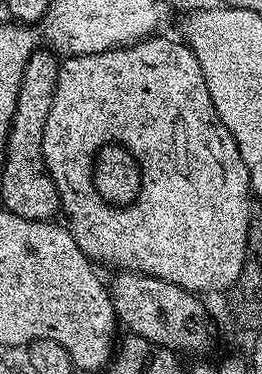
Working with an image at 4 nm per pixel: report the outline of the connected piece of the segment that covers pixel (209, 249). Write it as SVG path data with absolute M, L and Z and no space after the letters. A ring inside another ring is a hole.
M151 37L142 40L140 43L131 43L129 47L114 47L111 51L104 53L92 53L83 55L81 53L71 54L69 57L61 60L58 69L58 80L56 81L56 97L52 97L52 109L48 109L48 121L44 125L44 161L48 173L58 190L58 201L60 204L61 214L66 214L65 222L68 224L69 231L74 235L76 244L86 254L91 261L97 261L99 264L111 263L112 266L118 267L122 271L138 271L142 275L151 275L160 281L168 281L172 285L180 285L186 291L197 291L199 288L222 287L230 283L231 279L238 273L240 262L242 262L243 240L246 232L246 171L242 169L242 163L239 163L238 153L234 152L235 140L232 140L231 133L219 126L218 120L215 119L216 109L212 105L212 97L208 97L208 85L204 81L204 73L200 69L200 61L190 52L185 42L174 39L162 39L163 37Z

